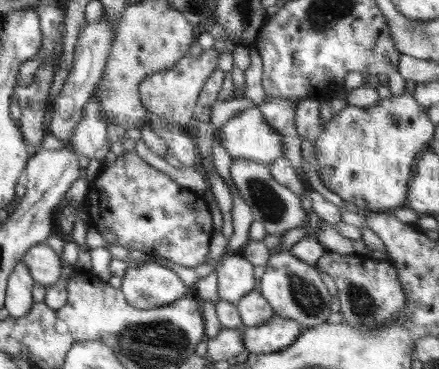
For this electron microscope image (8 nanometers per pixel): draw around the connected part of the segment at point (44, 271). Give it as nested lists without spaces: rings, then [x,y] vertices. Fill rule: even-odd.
[[[45,243],[33,245],[22,261],[34,281],[45,287],[53,285],[64,271],[57,253]]]

